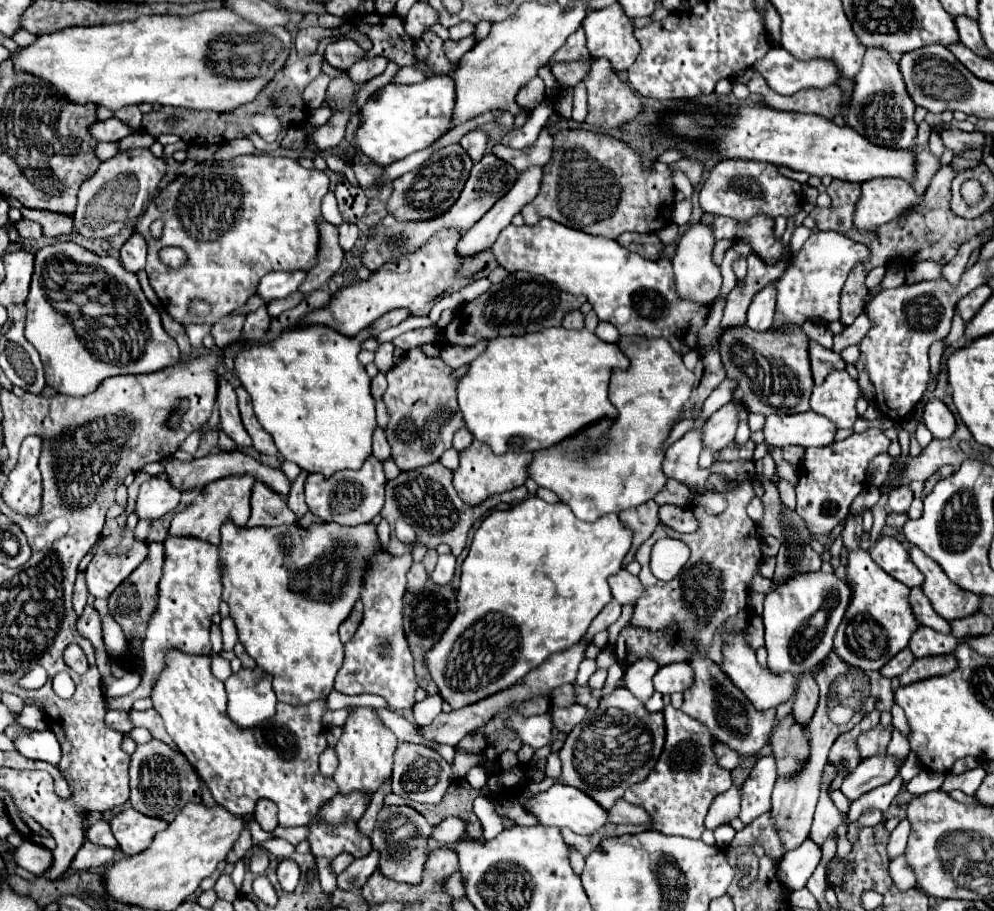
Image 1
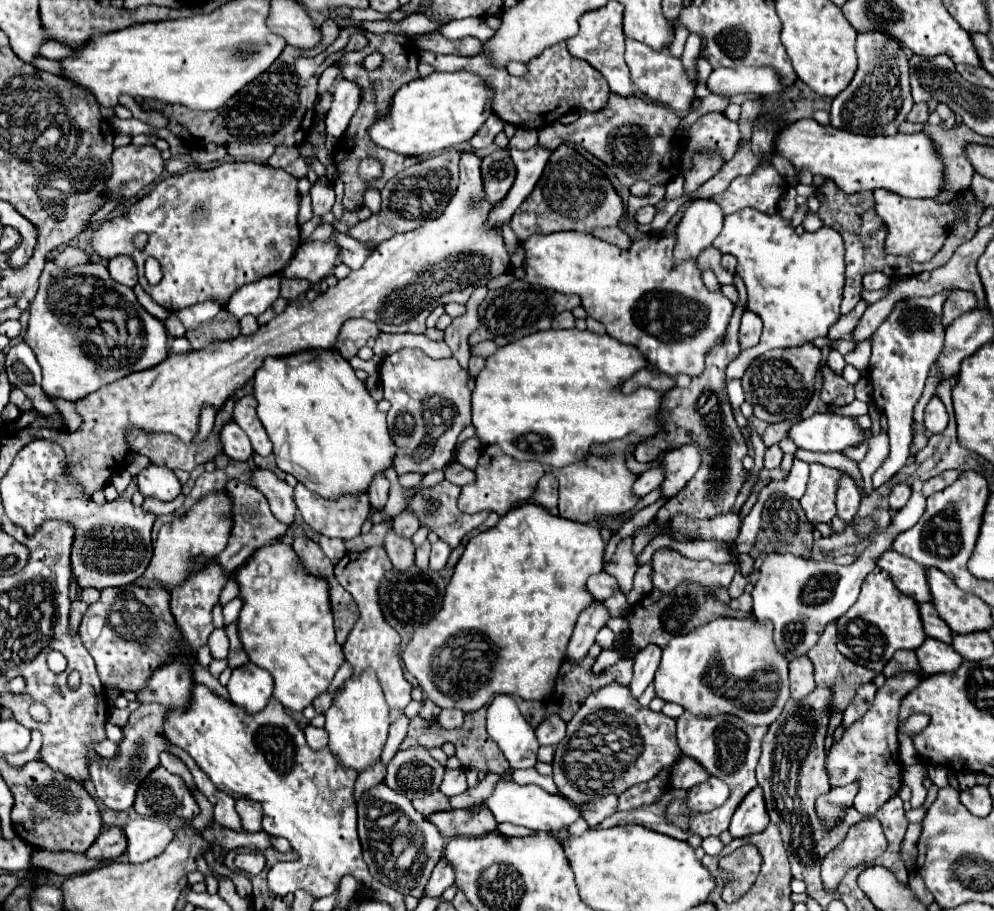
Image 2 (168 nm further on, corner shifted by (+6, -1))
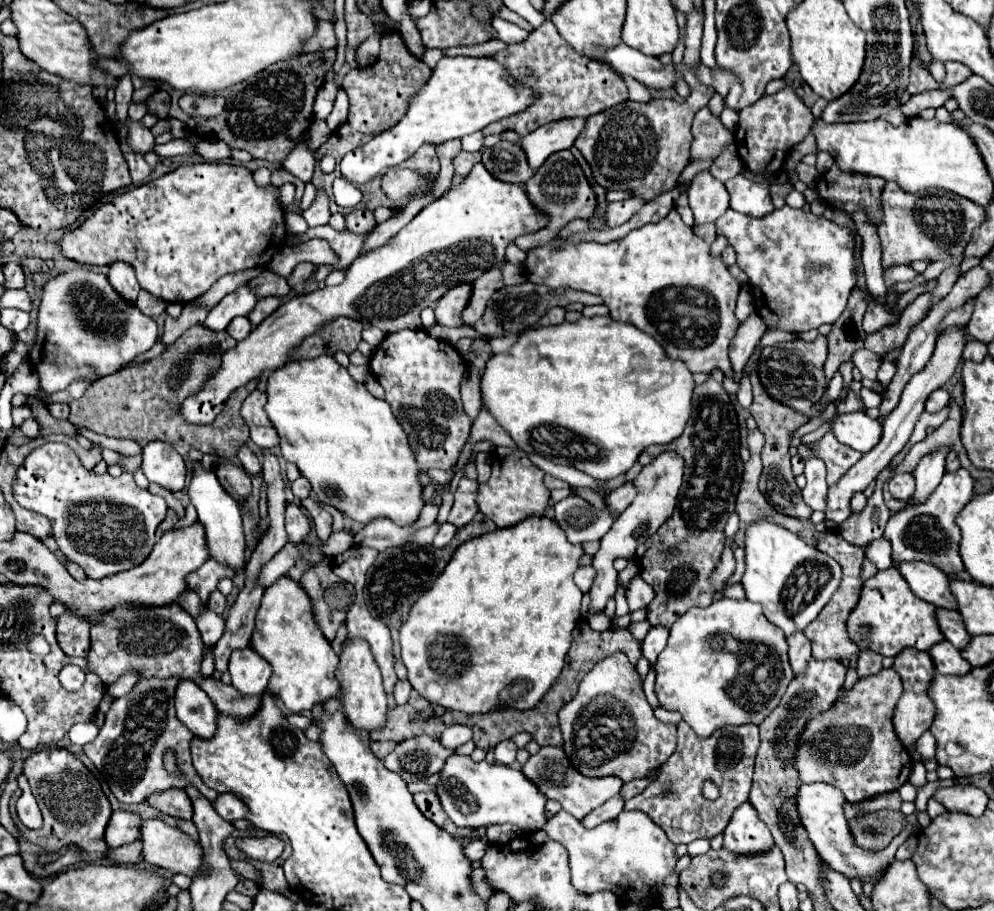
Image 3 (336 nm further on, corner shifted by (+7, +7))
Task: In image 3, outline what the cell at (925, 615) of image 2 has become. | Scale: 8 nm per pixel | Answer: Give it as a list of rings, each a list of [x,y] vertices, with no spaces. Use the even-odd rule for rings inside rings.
[[[937,608],[937,620],[941,626],[941,632],[945,634],[945,638],[959,650],[963,650],[969,642],[971,642],[971,634],[965,630],[963,618],[959,612],[951,612],[951,610],[943,610]]]

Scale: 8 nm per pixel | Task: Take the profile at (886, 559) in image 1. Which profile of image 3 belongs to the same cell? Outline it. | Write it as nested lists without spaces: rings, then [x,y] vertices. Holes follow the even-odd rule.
[[[903,564],[899,570],[915,596],[921,600],[947,610],[959,610],[959,604],[955,596],[951,596],[949,588],[949,576],[945,572],[939,572],[933,564]]]

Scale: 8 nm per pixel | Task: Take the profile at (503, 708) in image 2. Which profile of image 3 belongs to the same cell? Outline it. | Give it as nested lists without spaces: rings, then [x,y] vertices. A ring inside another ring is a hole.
[[[503,740],[495,746],[495,764],[503,764],[503,766],[511,766],[515,762],[515,754],[517,754],[517,746],[511,740]]]

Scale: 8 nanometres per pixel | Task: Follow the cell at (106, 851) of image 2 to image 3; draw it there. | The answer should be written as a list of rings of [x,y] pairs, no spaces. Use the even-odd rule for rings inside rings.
[[[123,810],[113,812],[105,832],[107,844],[111,848],[117,848],[117,846],[133,842],[135,838],[141,836],[141,824],[143,824],[143,818],[133,812],[123,812]]]

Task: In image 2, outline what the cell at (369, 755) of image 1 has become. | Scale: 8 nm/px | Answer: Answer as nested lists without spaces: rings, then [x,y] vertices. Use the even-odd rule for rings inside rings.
[[[366,670],[362,672],[360,678],[346,680],[342,692],[332,702],[332,706],[324,716],[326,716],[326,732],[330,734],[328,748],[342,768],[352,768],[362,772],[372,768],[380,760],[380,754],[388,740],[390,718],[382,688],[378,680],[372,676],[372,672]]]

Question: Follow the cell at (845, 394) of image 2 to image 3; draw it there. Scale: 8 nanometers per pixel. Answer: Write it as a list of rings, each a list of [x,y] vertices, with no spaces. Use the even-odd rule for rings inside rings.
[[[853,382],[851,388],[849,388],[849,394],[847,394],[847,400],[843,400],[843,402],[837,404],[837,412],[839,414],[857,412],[857,410],[865,412],[865,406],[863,406],[863,400],[861,400],[859,392],[861,392],[861,382]]]

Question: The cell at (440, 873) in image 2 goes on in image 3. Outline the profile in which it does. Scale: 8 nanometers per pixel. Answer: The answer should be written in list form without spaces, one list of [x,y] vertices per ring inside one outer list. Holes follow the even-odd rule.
[[[471,840],[467,846],[465,846],[465,852],[467,852],[467,858],[469,860],[481,860],[485,850],[487,850],[489,842],[487,840]]]

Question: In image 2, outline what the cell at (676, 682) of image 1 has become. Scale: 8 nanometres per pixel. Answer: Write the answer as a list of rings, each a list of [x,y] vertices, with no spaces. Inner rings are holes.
[[[720,618],[712,620],[712,624],[704,624],[704,628],[696,628],[696,632],[688,632],[688,636],[676,636],[676,640],[668,642],[656,670],[654,688],[656,696],[664,698],[666,702],[676,702],[692,714],[728,712],[748,724],[772,724],[790,698],[788,662],[784,656],[780,656],[780,652],[776,652],[772,642],[772,624],[760,624],[750,618]]]

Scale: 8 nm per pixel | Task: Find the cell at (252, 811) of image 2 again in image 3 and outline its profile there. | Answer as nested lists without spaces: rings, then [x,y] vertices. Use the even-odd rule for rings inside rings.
[[[219,794],[217,800],[213,802],[213,808],[227,822],[235,822],[247,814],[247,806],[237,796],[229,794]]]

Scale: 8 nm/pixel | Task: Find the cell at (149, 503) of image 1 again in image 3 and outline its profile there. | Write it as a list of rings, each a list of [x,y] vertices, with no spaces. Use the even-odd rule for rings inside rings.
[[[151,442],[143,448],[143,474],[149,482],[157,482],[163,488],[177,492],[185,486],[187,468],[179,452],[167,442]]]

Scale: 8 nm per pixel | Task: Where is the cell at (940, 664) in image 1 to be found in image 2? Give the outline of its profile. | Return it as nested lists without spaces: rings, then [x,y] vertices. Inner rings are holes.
[[[900,672],[892,678],[886,678],[886,684],[876,692],[872,708],[856,720],[842,736],[840,742],[836,742],[830,748],[830,754],[826,758],[826,770],[830,774],[832,786],[850,784],[854,780],[860,782],[860,792],[854,798],[854,808],[862,816],[874,816],[880,806],[886,804],[886,800],[896,794],[902,786],[902,764],[898,758],[898,706],[904,694],[908,694],[916,684],[922,680],[916,672]]]

